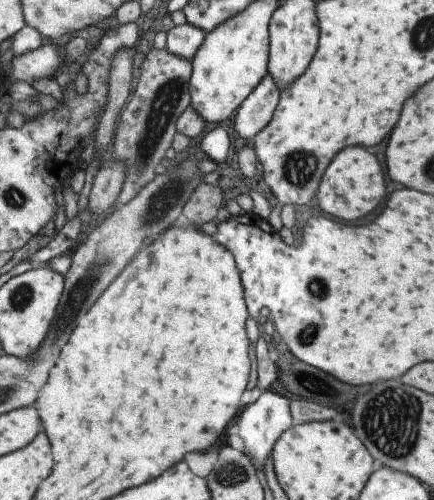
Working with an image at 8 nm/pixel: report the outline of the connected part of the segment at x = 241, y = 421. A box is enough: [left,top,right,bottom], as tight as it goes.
[236,390,292,473]

